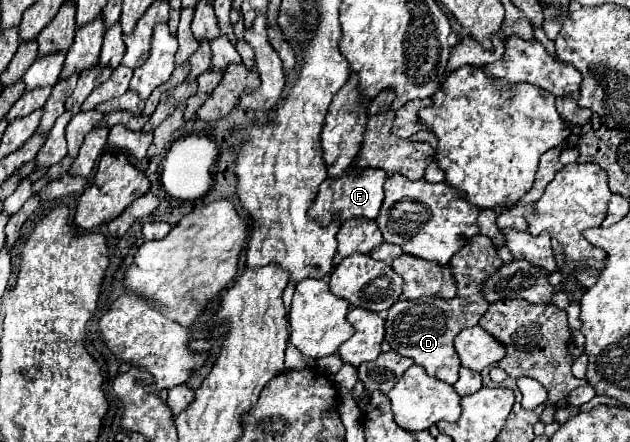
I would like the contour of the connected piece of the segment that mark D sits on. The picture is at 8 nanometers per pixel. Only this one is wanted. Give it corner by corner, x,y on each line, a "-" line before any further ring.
475,236
469,240
469,244
455,254
455,258
449,262
453,278
457,282
457,296
451,300
439,300
439,298
419,298
419,300
407,300
401,298
387,310
385,318
385,340
391,344
391,348
411,358
417,366
425,368
429,376
435,376
447,384
455,384
459,378
459,356
453,348
453,338
463,330
477,326
479,318
487,312
489,304
483,298
481,284
497,272
497,268
503,264
497,256
497,250
493,248
491,240
487,236

